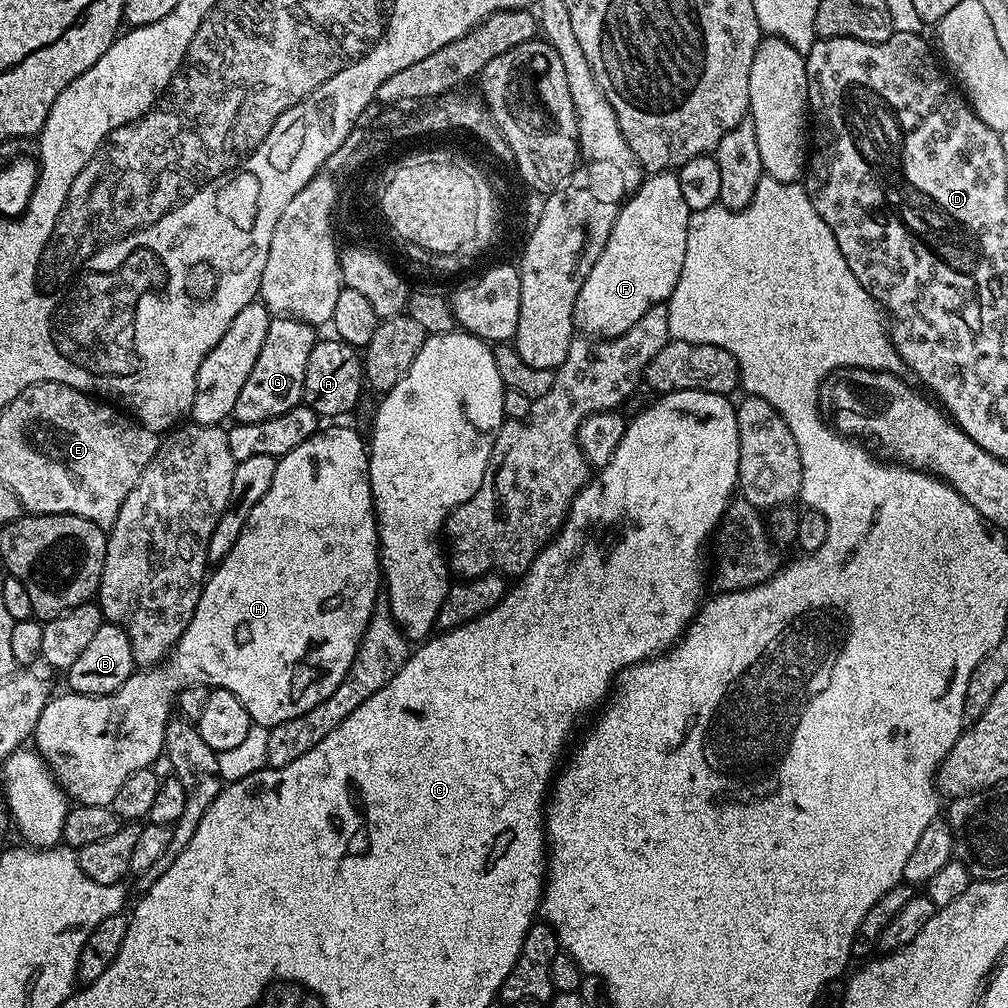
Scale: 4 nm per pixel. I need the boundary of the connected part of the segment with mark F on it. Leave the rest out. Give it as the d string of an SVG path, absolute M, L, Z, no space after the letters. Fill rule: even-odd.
M675 171L653 172L641 179L639 188L621 203L610 238L606 238L606 246L602 254L598 254L598 262L594 262L594 270L586 274L586 282L582 282L582 290L578 290L572 323L579 331L580 328L584 331L581 333L585 337L611 338L626 334L626 330L646 314L646 310L672 297L686 262L689 215L686 198L682 198L680 177Z

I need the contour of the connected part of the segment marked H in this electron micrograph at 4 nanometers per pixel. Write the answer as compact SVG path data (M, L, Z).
M328 428L315 432L310 438L306 438L306 442L302 442L302 446L294 446L294 450L290 450L290 454L279 457L274 470L274 478L270 481L270 490L266 490L266 494L262 494L262 502L258 502L258 506L254 506L254 510L250 510L250 518L246 518L246 526L242 526L242 534L238 534L238 542L234 542L234 550L230 550L230 554L226 554L226 558L219 561L211 569L210 575L204 581L204 588L200 592L198 598L198 606L194 610L194 618L190 618L190 626L186 626L186 630L182 634L182 638L178 638L178 642L172 647L172 651L168 653L168 659L157 664L155 668L147 670L133 671L130 678L126 678L126 682L122 682L122 686L118 686L118 690L114 690L105 696L87 696L86 694L78 694L71 690L65 691L65 696L53 695L49 699L48 705L44 708L42 718L38 718L38 726L34 733L35 751L39 752L41 758L44 759L48 766L48 771L55 777L57 783L64 789L64 795L69 801L76 804L85 804L86 806L102 806L109 807L114 802L114 797L118 795L118 786L122 786L122 782L126 782L126 778L130 778L130 774L134 774L143 768L151 768L155 759L162 755L164 751L164 731L168 725L170 710L174 706L174 694L179 693L181 688L187 688L189 684L203 684L209 689L221 688L222 690L230 690L230 694L234 694L234 698L238 698L238 702L242 702L242 706L246 706L246 714L250 714L253 724L261 724L264 728L273 728L282 722L290 722L290 718L298 718L298 714L306 714L306 710L314 710L314 706L318 706L326 698L330 698L330 694L334 694L334 690L338 690L338 686L348 676L350 666L356 657L358 646L362 642L364 632L368 628L368 624L372 621L372 613L376 611L378 597L382 592L382 573L380 570L380 539L376 533L376 509L372 503L372 487L370 486L370 474L368 473L368 444L355 432L352 428Z

